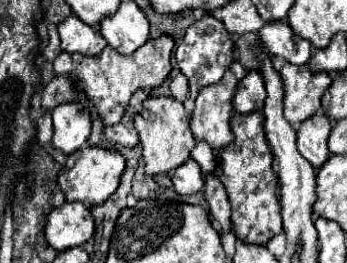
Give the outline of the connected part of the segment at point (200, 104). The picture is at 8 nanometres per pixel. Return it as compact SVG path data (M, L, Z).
M226 71L222 81L204 87L196 99L196 109L190 119L190 127L196 141L206 141L212 149L222 149L234 141L230 131L232 95L238 79L232 71Z

